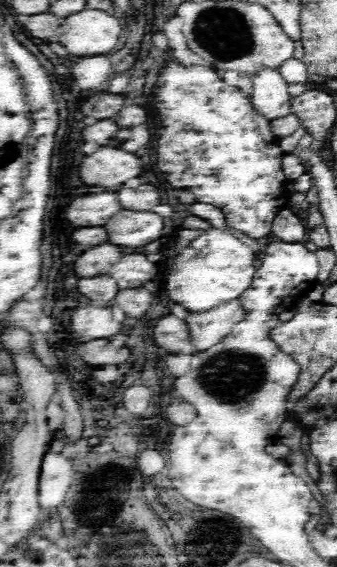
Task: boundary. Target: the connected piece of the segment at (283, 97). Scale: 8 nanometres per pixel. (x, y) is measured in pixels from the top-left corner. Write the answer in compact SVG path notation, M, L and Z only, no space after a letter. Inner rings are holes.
M262 69L252 77L250 103L254 105L254 111L268 121L292 115L290 99L288 85L282 81L278 69Z

